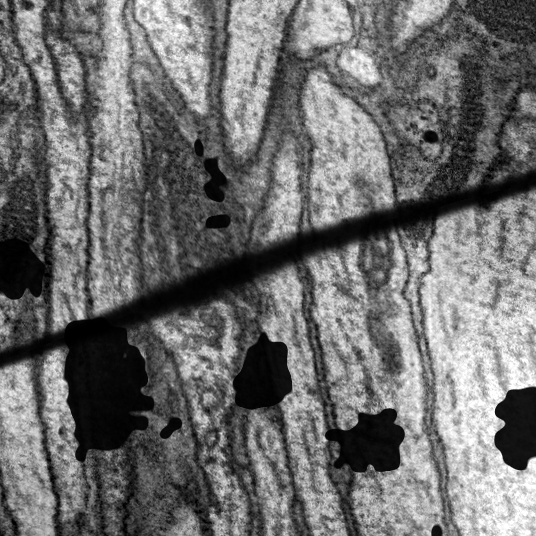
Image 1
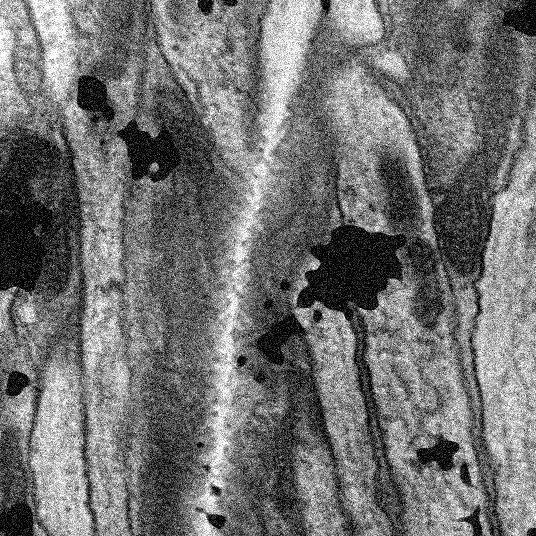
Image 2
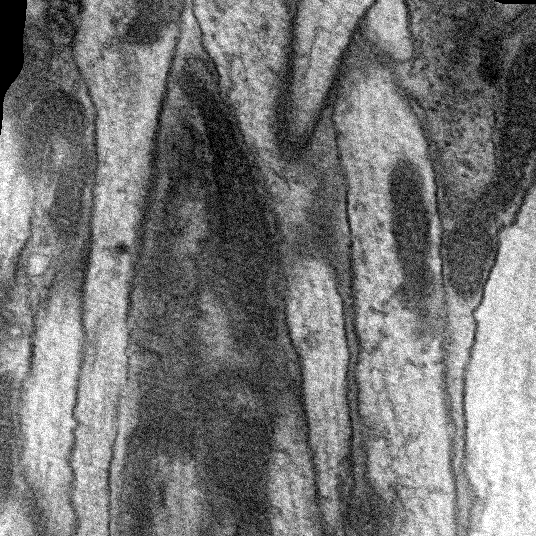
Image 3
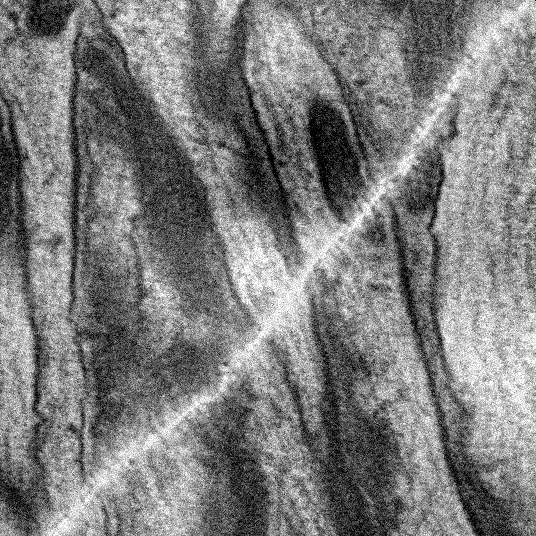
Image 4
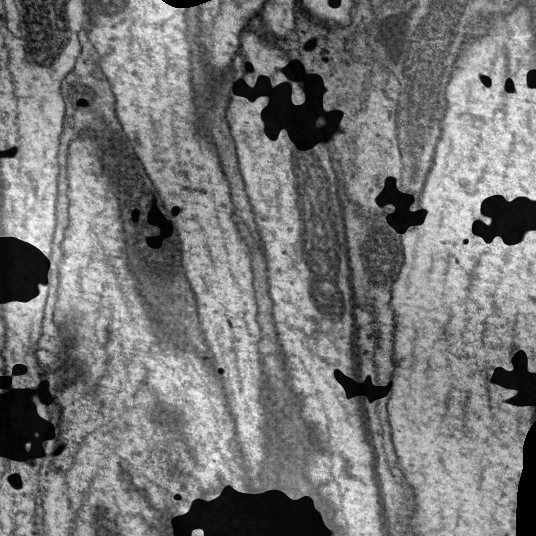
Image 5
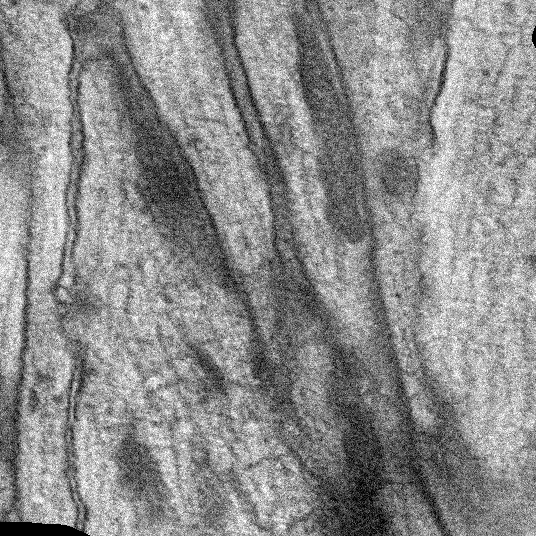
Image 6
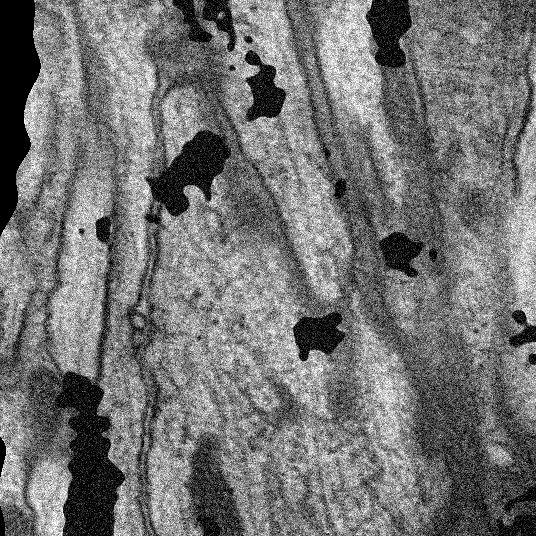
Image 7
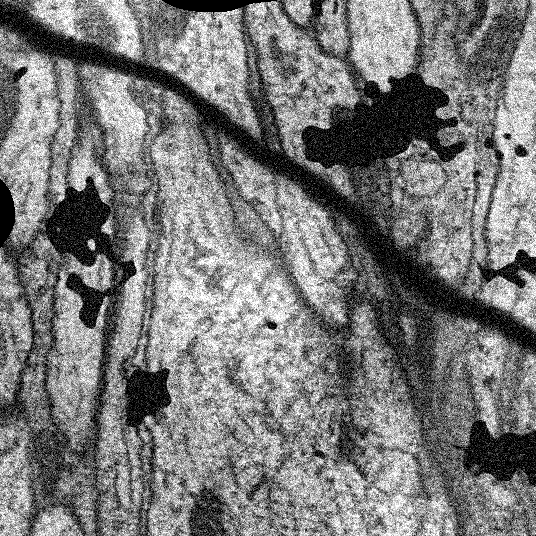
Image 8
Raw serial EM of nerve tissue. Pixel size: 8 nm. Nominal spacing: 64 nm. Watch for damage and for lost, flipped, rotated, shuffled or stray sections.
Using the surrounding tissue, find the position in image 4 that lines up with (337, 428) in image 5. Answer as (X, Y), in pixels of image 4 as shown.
(389, 353)

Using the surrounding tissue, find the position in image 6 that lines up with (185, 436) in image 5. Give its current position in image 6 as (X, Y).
(210, 366)

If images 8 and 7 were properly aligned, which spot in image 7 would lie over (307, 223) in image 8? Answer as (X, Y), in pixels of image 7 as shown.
(310, 189)

